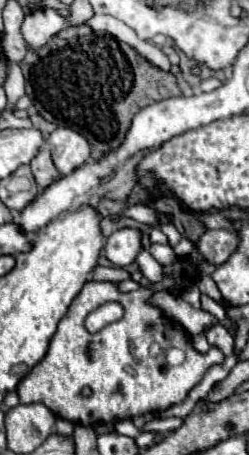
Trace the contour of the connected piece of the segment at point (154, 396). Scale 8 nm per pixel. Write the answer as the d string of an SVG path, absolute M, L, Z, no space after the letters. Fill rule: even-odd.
M180 257L174 265L162 267L162 273L164 279L160 283L150 283L132 293L118 291L118 285L110 281L88 281L66 319L58 325L42 363L38 363L18 385L20 403L44 403L56 417L88 427L164 411L182 403L192 387L200 383L208 367L222 363L224 357L214 345L208 353L200 355L190 343L184 327L150 303L150 297L158 291L184 291L198 275L196 267ZM108 301L120 303L124 307L124 317L116 323L108 323L98 333L88 333L84 327L86 315ZM172 347L182 349L186 355L180 365L170 365L166 361L166 351ZM82 387L90 387L92 395L84 397Z

